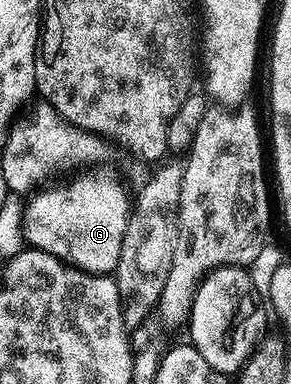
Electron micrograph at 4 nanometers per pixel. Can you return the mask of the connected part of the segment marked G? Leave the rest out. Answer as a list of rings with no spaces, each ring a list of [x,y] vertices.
[[[104,165],[81,169],[84,171],[77,178],[61,186],[45,185],[23,203],[24,240],[31,249],[46,252],[87,274],[111,275],[115,271],[134,202],[130,194],[128,198],[123,180]]]

